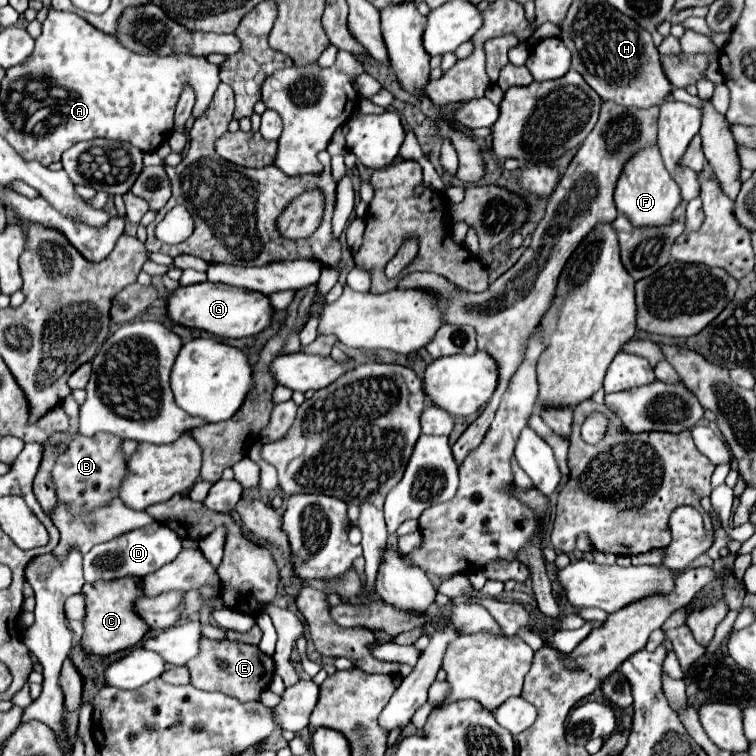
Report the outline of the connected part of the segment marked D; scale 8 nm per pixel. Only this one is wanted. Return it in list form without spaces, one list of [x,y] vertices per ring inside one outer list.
[[[149,524],[145,528],[137,528],[133,532],[127,532],[125,536],[117,536],[109,542],[93,546],[85,558],[83,558],[83,570],[85,570],[85,580],[87,582],[97,582],[97,580],[117,580],[125,576],[133,578],[143,578],[151,574],[153,570],[159,570],[165,562],[171,562],[177,558],[177,554],[183,550],[181,538],[165,528],[165,524]]]

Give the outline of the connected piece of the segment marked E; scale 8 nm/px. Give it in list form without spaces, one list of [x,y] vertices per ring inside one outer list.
[[[201,636],[199,654],[187,664],[191,674],[191,684],[205,692],[221,692],[225,696],[233,696],[239,702],[259,700],[261,692],[269,688],[275,664],[271,656],[265,656],[257,646],[231,642],[231,640],[211,640]]]

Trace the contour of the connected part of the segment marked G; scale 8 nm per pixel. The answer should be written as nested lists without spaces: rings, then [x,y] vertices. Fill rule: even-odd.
[[[213,282],[179,286],[167,298],[167,314],[175,324],[181,324],[185,328],[205,330],[221,338],[245,338],[259,334],[271,324],[271,312],[273,308],[269,306],[265,294],[249,292],[227,284],[213,284]]]

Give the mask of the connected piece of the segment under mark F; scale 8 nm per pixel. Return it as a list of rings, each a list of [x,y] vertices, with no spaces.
[[[657,144],[645,146],[637,150],[623,166],[621,176],[615,186],[615,206],[623,212],[635,226],[661,226],[671,222],[673,210],[679,206],[681,196],[677,182],[669,176],[667,168],[663,166],[661,154]]]

